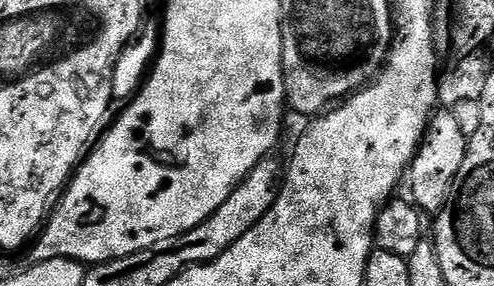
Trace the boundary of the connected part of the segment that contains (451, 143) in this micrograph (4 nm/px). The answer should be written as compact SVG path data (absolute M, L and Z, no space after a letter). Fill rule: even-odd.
M454 111L442 112L432 116L430 124L427 125L427 135L417 154L411 159L409 169L409 199L424 214L438 214L451 203L455 179L467 157L469 137L461 134L461 125L458 124Z

